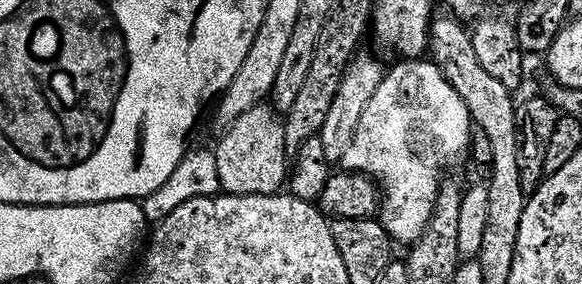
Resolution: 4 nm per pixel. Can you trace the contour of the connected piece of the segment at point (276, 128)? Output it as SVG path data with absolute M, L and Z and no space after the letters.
M261 103L243 112L235 124L229 127L227 133L218 146L215 146L217 163L219 164L219 180L224 193L231 195L271 195L278 193L282 187L281 182L286 181L289 164L287 161L287 146L285 125L275 118L274 112L268 107L268 103Z

